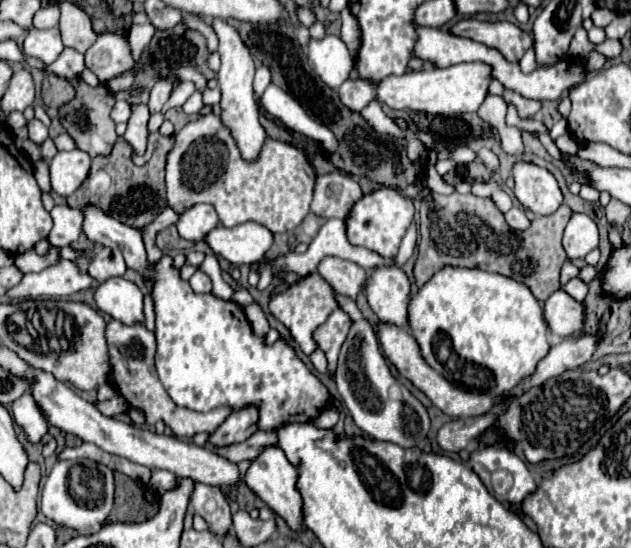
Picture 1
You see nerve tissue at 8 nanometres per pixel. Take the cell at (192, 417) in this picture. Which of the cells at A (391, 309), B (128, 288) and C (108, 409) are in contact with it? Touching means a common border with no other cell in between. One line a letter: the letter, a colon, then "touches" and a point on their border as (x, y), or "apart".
A: apart
B: touches (126, 323)
C: touches (123, 399)

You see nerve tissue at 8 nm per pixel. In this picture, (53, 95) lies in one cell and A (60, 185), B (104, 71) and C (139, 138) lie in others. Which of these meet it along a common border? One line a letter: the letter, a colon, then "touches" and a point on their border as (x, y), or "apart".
A: apart
B: apart
C: apart

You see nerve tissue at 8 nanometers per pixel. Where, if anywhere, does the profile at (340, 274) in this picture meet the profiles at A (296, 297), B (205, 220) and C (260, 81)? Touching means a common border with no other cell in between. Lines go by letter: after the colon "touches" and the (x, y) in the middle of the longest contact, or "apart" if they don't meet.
A: touches (325, 280)
B: apart
C: apart

